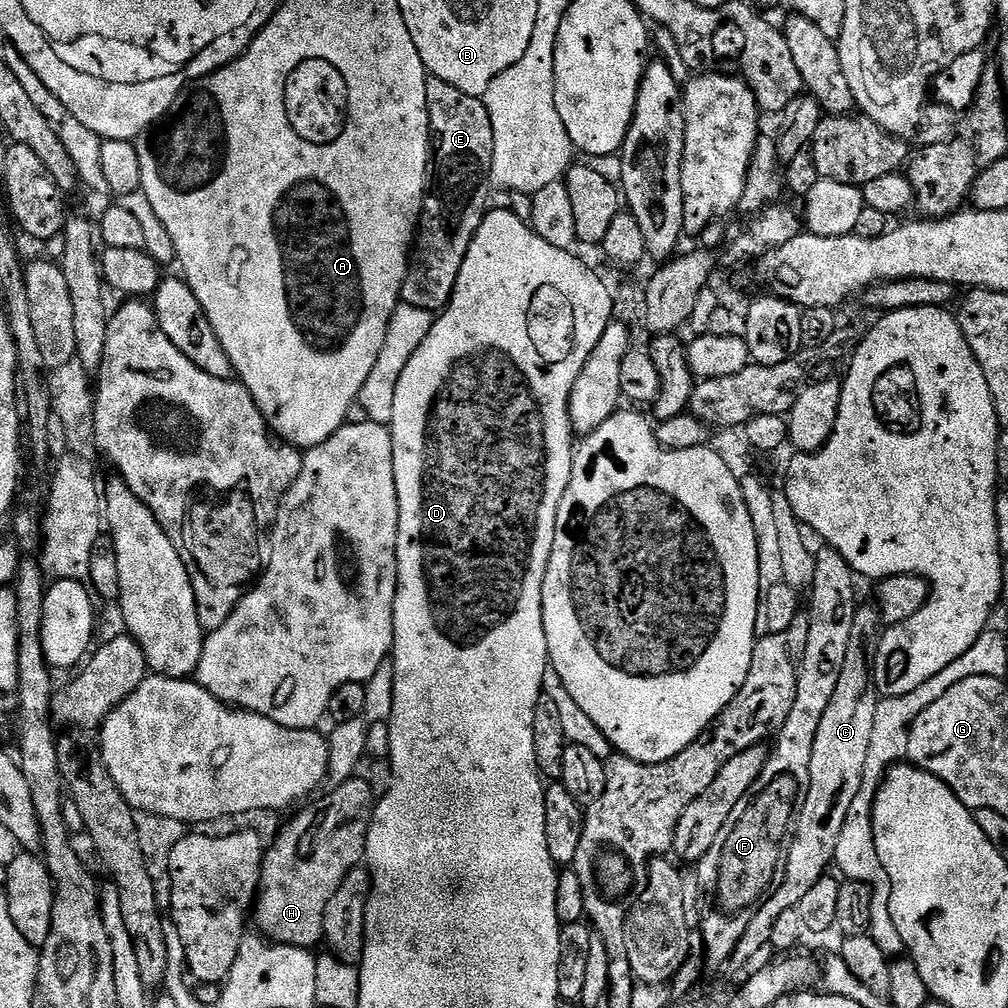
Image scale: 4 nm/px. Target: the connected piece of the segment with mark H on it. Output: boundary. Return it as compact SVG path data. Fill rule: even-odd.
M353 778L333 787L329 796L313 799L299 809L300 813L281 830L276 841L267 845L264 869L260 872L260 891L256 893L254 924L273 944L285 944L295 948L315 949L315 944L325 939L326 910L334 894L348 877L348 872L361 867L365 859L366 838L372 821L374 795L367 779Z

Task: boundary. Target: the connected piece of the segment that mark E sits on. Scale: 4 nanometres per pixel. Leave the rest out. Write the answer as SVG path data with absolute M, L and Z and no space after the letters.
M429 75L426 82L426 106L432 131L426 195L400 299L410 306L418 306L418 310L436 314L450 302L458 282L458 270L466 262L466 250L470 250L470 242L490 208L488 188L492 179L494 126L490 126L490 114L481 97L465 94L458 86L450 86L450 82L442 82L437 76Z

